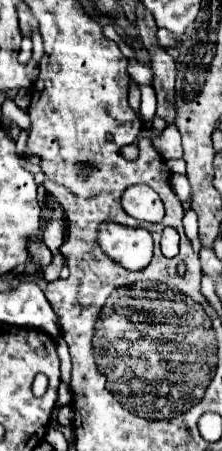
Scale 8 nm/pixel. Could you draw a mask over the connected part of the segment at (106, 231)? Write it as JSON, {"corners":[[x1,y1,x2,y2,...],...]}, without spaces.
{"corners":[[103,224,103,228,99,228,99,246,111,260,127,270,143,270,153,256,151,234,143,228]]}

